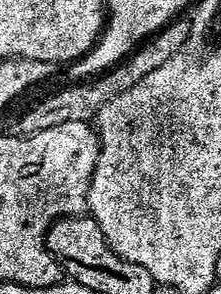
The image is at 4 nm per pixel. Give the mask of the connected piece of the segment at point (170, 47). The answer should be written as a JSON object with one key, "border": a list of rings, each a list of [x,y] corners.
{"border":[[[180,16],[173,19],[165,26],[165,29],[140,44],[128,58],[102,75],[95,77],[92,81],[70,82],[66,84],[66,87],[46,95],[21,116],[17,131],[28,137],[34,132],[45,131],[46,128],[52,128],[58,124],[87,121],[95,117],[96,111],[100,110],[102,104],[106,104],[107,100],[113,99],[121,92],[126,92],[134,84],[138,84],[138,81],[142,80],[142,77],[146,76],[147,73],[160,68],[167,60],[172,59],[174,55],[185,49],[189,43],[187,40],[191,39],[192,35],[191,17]]]}

